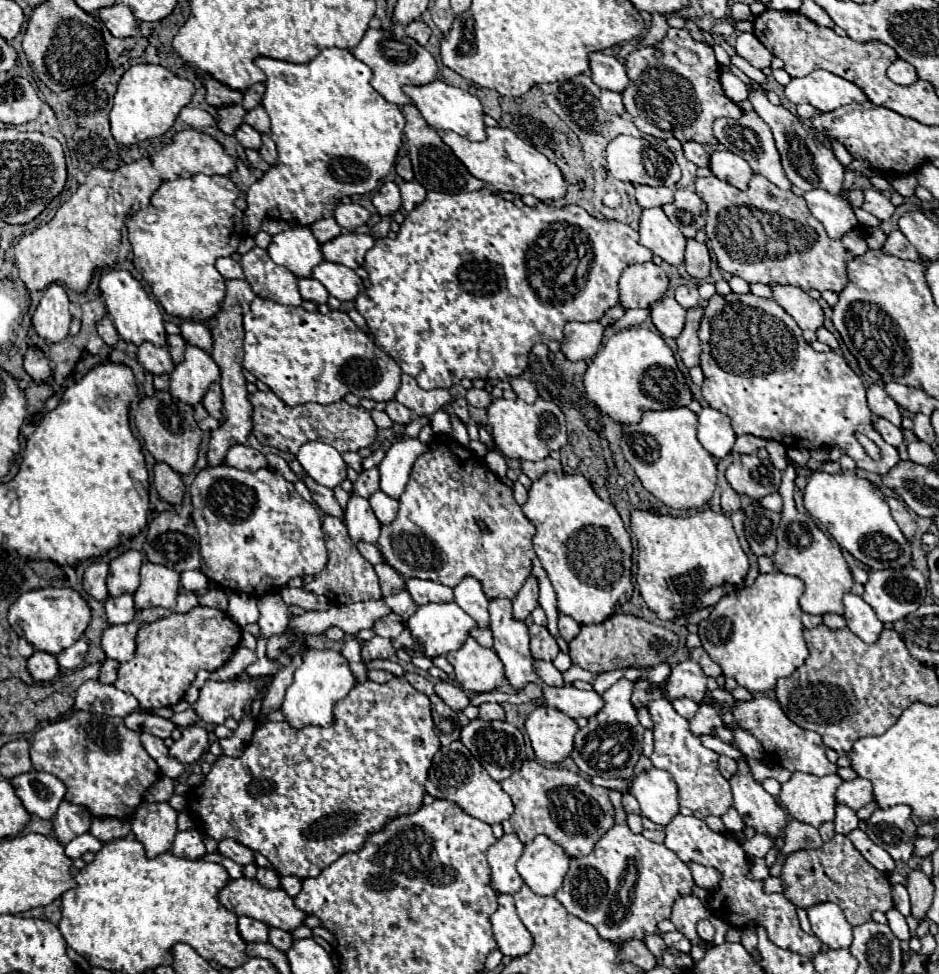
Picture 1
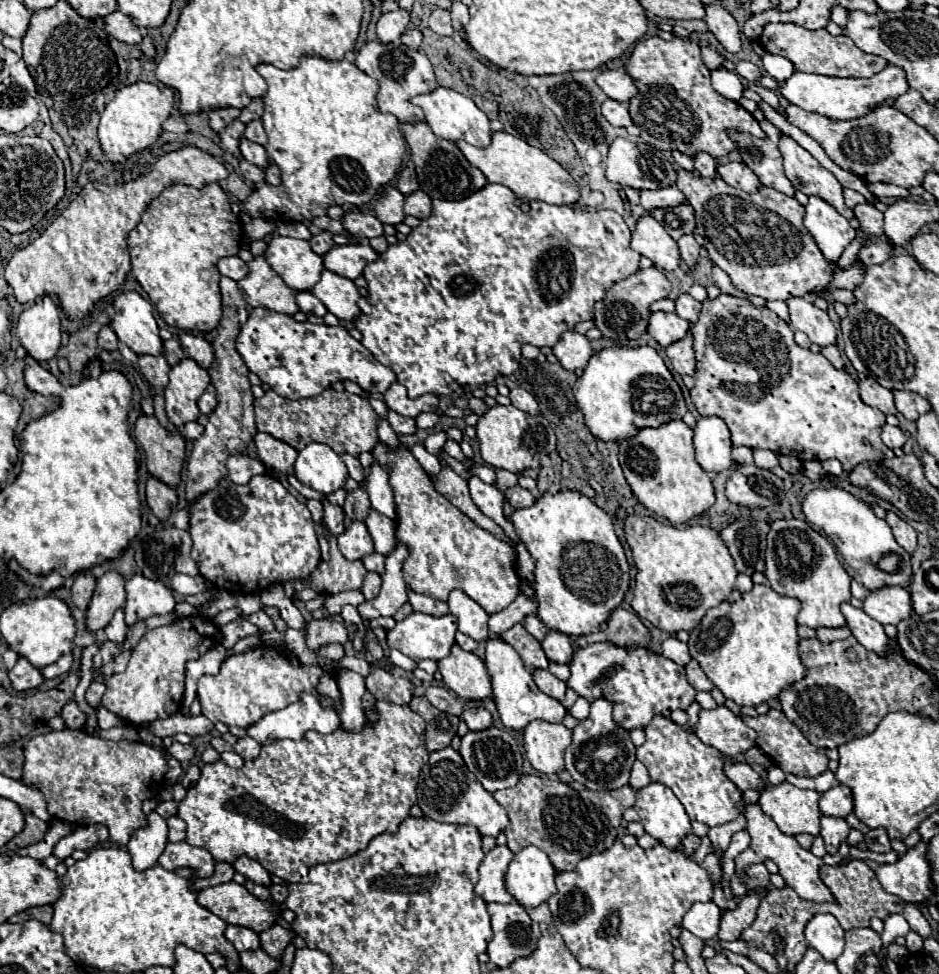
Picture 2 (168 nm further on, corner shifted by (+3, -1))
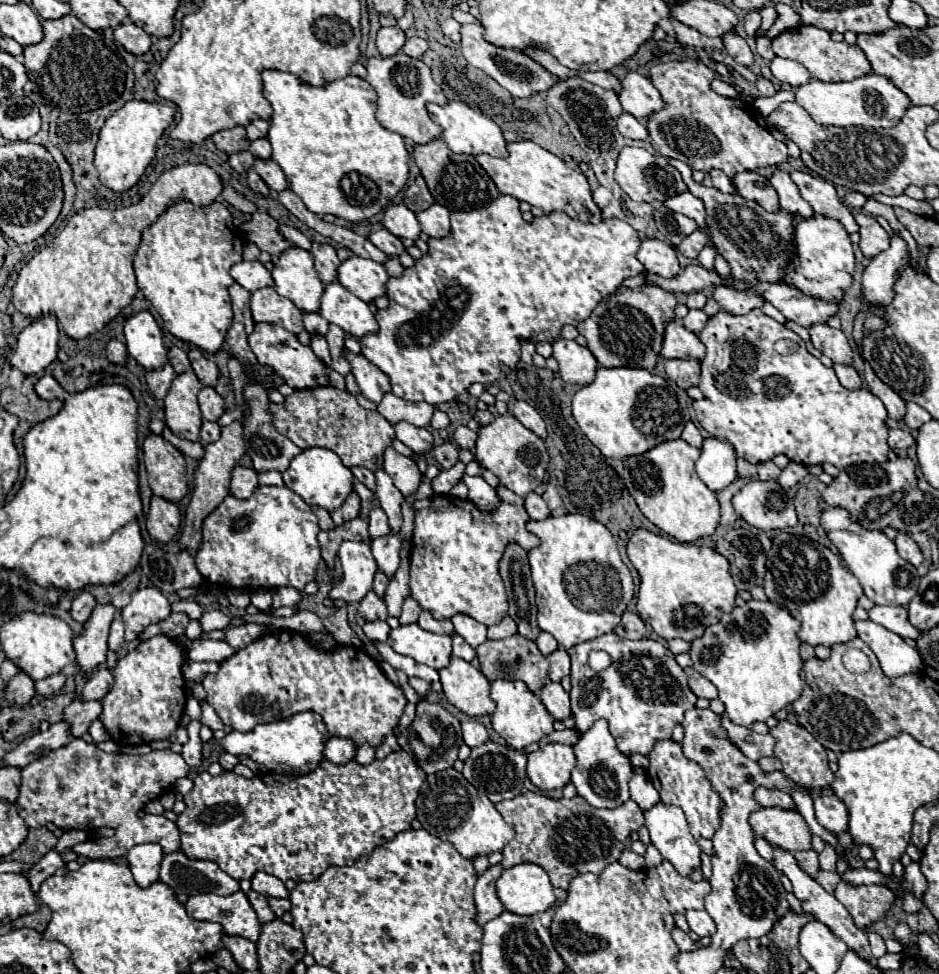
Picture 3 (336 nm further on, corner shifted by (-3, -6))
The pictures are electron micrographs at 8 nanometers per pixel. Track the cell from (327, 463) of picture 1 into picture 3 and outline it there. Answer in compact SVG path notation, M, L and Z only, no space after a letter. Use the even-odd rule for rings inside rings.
M306 448L302 450L302 454L298 454L286 472L282 472L284 484L286 488L290 488L292 492L296 492L306 504L310 506L320 506L326 508L328 512L338 510L344 500L348 498L348 494L352 492L352 472L342 464L342 460L338 458L338 454L334 454L332 450L326 448Z

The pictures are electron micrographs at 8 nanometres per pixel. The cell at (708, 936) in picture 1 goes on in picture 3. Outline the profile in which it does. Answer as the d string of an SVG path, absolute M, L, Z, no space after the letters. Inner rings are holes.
M688 910L686 920L688 920L690 930L696 932L700 938L702 936L712 936L712 932L716 932L716 924L706 910Z

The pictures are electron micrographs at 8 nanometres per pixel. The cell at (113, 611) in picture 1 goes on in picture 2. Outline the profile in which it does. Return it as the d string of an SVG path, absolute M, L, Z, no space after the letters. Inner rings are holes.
M118 609L112 617L112 621L104 627L104 633L110 641L118 641L122 643L126 639L126 631L128 631L128 625L124 621L124 609Z

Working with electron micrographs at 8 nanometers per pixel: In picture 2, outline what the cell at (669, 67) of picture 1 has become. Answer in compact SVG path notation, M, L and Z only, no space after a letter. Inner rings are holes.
M674 35L670 41L660 37L638 41L626 61L626 73L634 79L638 89L628 103L628 111L634 125L640 129L640 139L648 145L668 151L678 149L690 157L698 151L722 157L734 149L726 133L728 129L748 131L754 137L764 135L752 113L714 91L710 71L700 57L700 47L690 39Z

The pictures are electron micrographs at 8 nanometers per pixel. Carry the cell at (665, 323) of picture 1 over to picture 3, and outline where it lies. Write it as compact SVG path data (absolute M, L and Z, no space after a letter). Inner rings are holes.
M672 320L666 324L666 336L662 344L662 358L694 358L702 360L704 358L704 344L698 340L694 332L688 332L678 320Z

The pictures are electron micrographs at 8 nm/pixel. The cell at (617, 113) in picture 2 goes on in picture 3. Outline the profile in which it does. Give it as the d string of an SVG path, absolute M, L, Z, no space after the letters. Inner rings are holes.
M622 114L618 120L618 128L624 138L630 138L630 140L646 140L648 138L646 126L640 124L632 114Z

